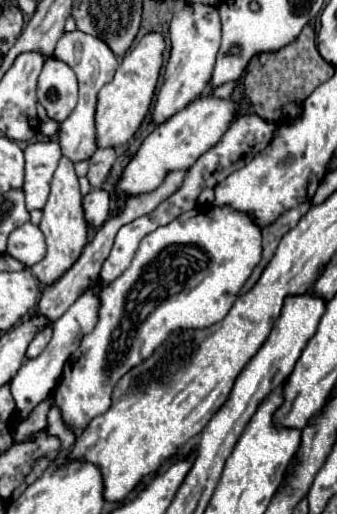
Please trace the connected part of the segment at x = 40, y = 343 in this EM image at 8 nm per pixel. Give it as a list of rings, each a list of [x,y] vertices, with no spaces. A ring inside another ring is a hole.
[[[45,327],[45,329],[39,331],[39,333],[35,335],[35,339],[29,343],[29,347],[27,347],[27,357],[29,357],[29,359],[37,357],[37,355],[47,347],[49,339],[51,339],[51,327]]]

